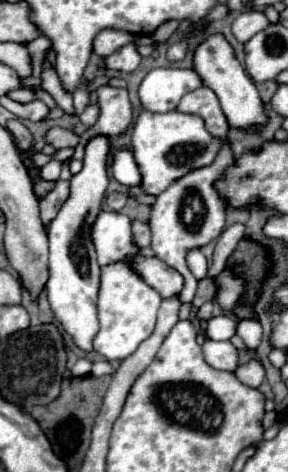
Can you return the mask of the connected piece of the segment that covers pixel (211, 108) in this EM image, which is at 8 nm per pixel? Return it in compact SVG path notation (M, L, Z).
M199 87L195 91L189 91L177 105L177 111L183 113L193 113L205 119L207 129L219 137L221 141L227 141L227 119L219 107L219 99L215 97L215 93L207 87Z

